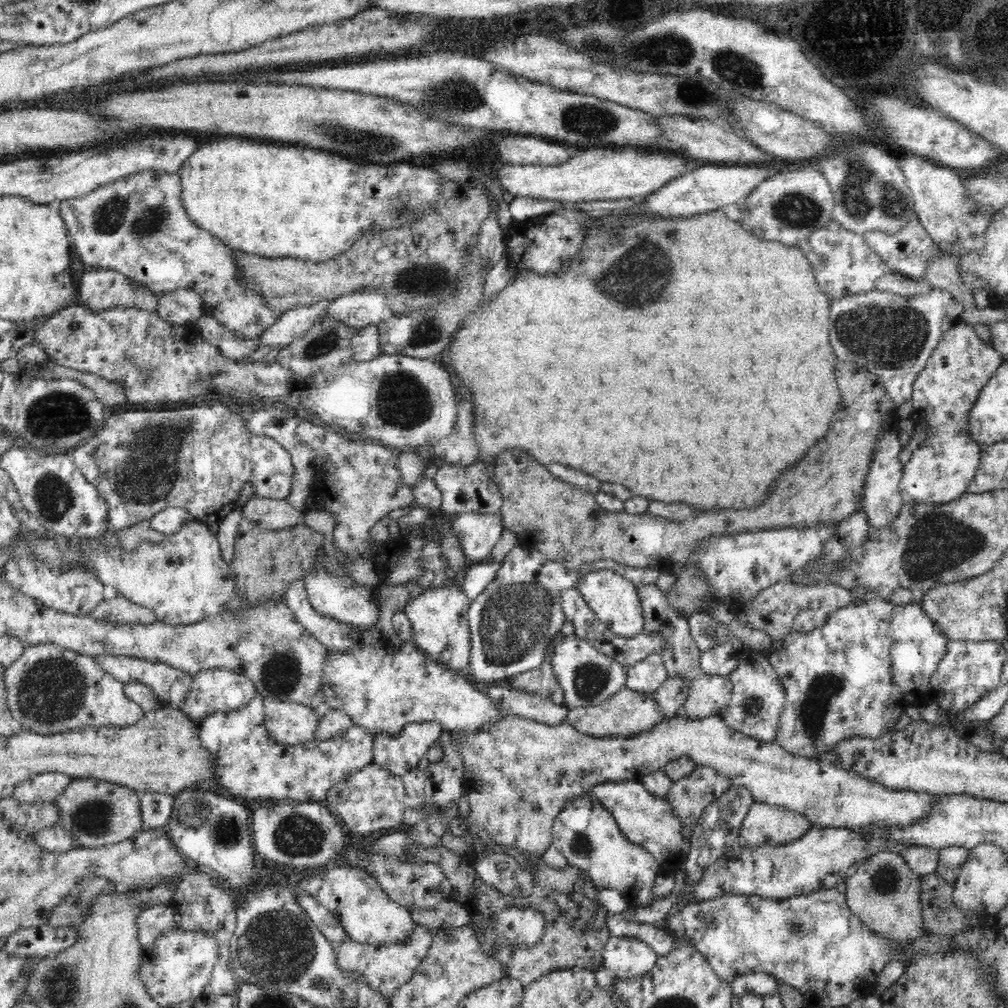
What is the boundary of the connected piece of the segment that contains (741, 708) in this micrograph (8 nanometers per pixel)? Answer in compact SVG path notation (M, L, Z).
M748 651L742 662L729 674L733 691L723 719L731 729L757 741L775 741L778 720L786 707L786 687L778 671L762 652Z

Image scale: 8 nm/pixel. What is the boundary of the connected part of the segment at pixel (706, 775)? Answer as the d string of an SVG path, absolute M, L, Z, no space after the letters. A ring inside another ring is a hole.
M700 764L688 776L675 780L666 797L670 798L670 803L685 824L695 825L703 811L720 800L732 786L732 780L722 775L717 768Z

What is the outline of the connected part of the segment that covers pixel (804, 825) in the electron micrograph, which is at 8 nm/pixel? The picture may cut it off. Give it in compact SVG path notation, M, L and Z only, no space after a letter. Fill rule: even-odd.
M756 802L746 816L738 845L758 847L769 843L780 845L802 838L814 827L804 814L789 810L788 807Z

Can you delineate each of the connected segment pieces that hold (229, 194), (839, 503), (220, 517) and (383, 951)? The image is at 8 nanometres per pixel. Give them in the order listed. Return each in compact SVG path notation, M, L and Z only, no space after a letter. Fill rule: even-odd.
M226 138L200 146L180 168L184 206L192 222L200 229L217 236L231 249L248 251L268 258L297 256L304 260L328 260L352 246L360 230L377 222L380 226L400 226L412 222L420 210L436 200L438 175L431 167L413 165L412 162L392 164L364 164L356 159L302 148L248 140Z
M838 361L836 364L836 380L840 388L840 406L828 424L826 434L820 438L818 444L810 446L808 452L790 468L782 470L778 478L770 484L768 496L762 504L746 510L706 510L700 512L692 522L688 519L670 520L660 516L644 513L632 514L626 510L622 512L608 512L602 508L595 495L587 493L580 487L557 479L546 465L534 462L534 476L530 474L530 462L522 462L522 466L500 466L496 468L494 480L501 488L503 505L501 513L505 520L505 528L518 535L519 542L528 549L534 549L551 561L554 561L568 571L580 571L584 566L593 566L596 561L616 561L631 567L648 567L660 571L681 570L689 561L692 553L707 545L718 537L735 537L750 531L764 529L815 529L826 528L834 530L844 519L863 508L864 480L868 472L872 446L876 443L878 426L883 412L893 406L884 383L876 374L870 372L852 361Z
M216 398L216 400L210 400L202 406L192 406L192 408L179 408L173 410L148 410L148 409L136 409L129 411L121 411L119 414L112 414L110 418L106 417L106 424L103 424L104 428L100 432L89 437L86 441L76 446L72 453L74 461L80 468L83 475L98 488L100 494L108 501L111 517L110 517L110 531L117 532L124 528L133 528L133 525L137 522L153 519L158 516L162 511L167 508L180 507L189 510L200 522L210 524L220 524L226 517L227 513L236 508L236 500L238 498L238 492L242 488L242 484L246 480L253 480L253 484L257 486L257 496L266 498L284 499L288 498L293 491L295 480L297 477L296 467L294 466L292 455L290 451L286 451L286 448L282 444L278 443L272 437L267 435L254 434L249 427L249 418L244 416L244 408L242 406L228 406L224 400Z
M416 924L412 927L412 932L400 940L400 942L384 942L384 944L372 944L371 942L358 942L350 940L340 944L339 963L346 970L357 968L365 974L369 983L384 994L394 994L400 986L408 982L416 972L422 959L428 954L433 943L434 930Z

